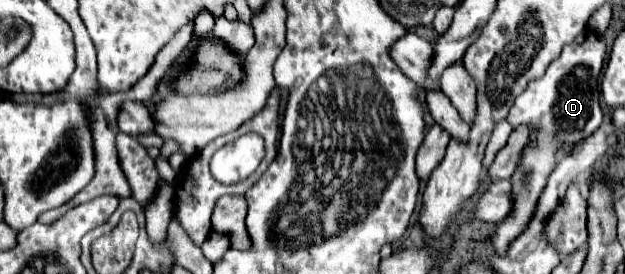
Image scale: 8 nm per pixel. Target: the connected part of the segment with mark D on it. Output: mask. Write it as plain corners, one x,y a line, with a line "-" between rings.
586,29
576,41
564,45
560,57
548,65
544,77
530,81
528,87
516,97
508,113
508,123
512,129
518,125
528,125
530,143
524,147
522,159
510,177
512,211
500,223
496,223
496,229
490,233
496,255
506,255
510,243
528,229
538,207
540,193
544,191
548,177
558,163
558,153
570,145
580,143
602,125
602,109
598,103
598,75
604,65
604,53
606,43
602,35

